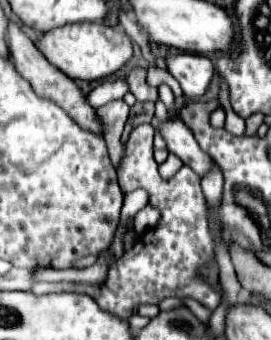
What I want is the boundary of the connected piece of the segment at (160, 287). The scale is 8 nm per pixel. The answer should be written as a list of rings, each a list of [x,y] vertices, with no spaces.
[[[151,124],[138,125],[124,143],[124,157],[118,165],[118,183],[122,193],[144,189],[148,193],[148,205],[160,211],[160,221],[136,239],[130,251],[116,259],[102,283],[36,283],[34,295],[74,291],[90,295],[102,309],[128,319],[134,307],[142,303],[158,303],[164,297],[192,297],[204,307],[214,311],[220,303],[220,293],[202,273],[216,261],[216,241],[210,229],[210,207],[200,187],[200,175],[188,165],[170,177],[162,179],[154,159],[153,139],[155,129]]]

